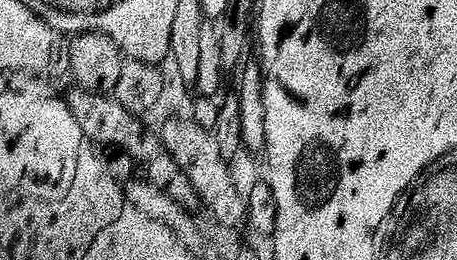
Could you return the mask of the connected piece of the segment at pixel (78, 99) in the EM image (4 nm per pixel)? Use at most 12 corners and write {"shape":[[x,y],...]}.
{"shape":[[68,91],[78,128],[147,167],[149,182],[189,212],[190,178],[141,115],[115,97]]}

